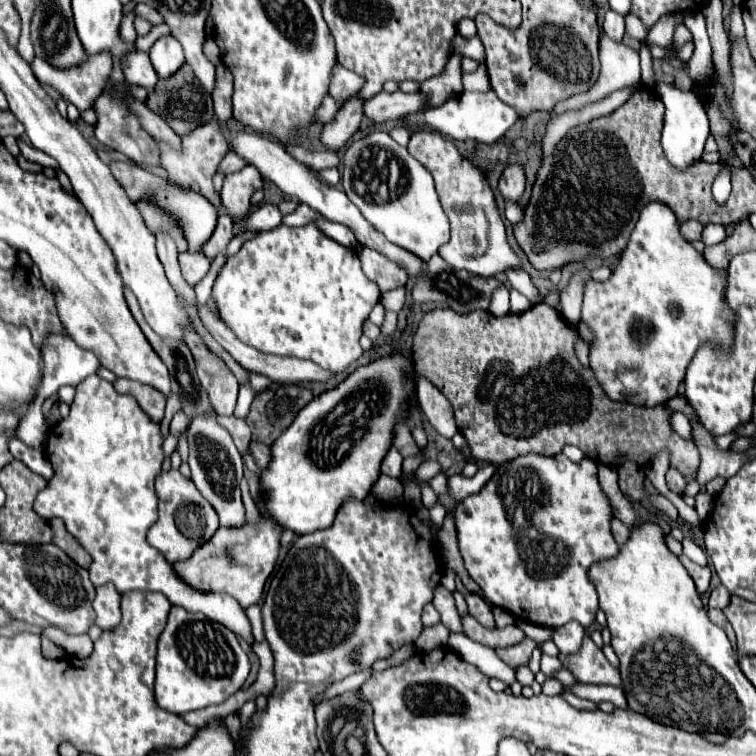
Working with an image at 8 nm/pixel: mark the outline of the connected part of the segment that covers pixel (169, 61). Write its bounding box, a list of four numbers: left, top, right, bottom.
[150,37,184,79]

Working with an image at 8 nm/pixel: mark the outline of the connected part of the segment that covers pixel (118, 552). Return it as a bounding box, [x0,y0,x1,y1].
[34,375,252,643]

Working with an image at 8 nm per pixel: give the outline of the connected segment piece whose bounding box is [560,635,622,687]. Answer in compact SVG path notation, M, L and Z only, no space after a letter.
M586 635L582 649L570 657L562 657L564 667L568 667L580 683L590 685L614 685L620 687L620 671L610 665L610 661L604 657L602 649L596 647L596 643Z

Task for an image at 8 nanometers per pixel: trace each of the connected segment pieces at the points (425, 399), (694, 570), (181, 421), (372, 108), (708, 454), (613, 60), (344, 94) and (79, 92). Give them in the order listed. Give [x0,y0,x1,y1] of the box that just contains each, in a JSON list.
[[416,375,458,439],[680,555,710,593],[170,411,188,439],[364,91,428,123],[692,425,748,485],[552,35,640,115],[330,65,366,103],[32,51,112,111]]

